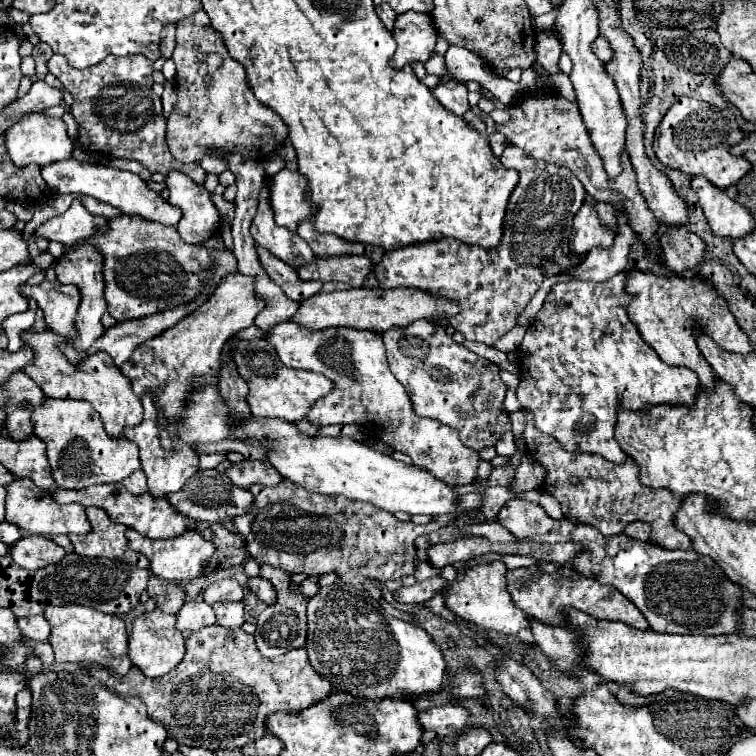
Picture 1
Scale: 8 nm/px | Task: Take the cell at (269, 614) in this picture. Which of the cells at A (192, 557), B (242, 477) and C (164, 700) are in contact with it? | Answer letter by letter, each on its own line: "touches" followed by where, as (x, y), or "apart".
A: apart
B: apart
C: touches (272, 657)

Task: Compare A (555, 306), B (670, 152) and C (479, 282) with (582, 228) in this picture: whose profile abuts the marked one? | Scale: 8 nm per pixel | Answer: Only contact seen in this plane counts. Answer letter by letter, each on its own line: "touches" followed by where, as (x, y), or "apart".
A: apart
B: apart
C: touches (572, 231)

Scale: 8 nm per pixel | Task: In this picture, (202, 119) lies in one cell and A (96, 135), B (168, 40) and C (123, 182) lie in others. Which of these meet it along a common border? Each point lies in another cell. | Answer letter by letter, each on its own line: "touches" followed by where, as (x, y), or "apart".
A: touches (171, 152)
B: touches (175, 40)
C: apart

